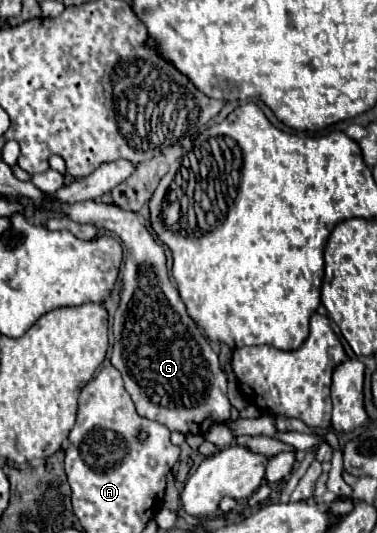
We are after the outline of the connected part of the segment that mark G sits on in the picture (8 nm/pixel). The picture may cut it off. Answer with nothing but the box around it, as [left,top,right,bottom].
[49,201,231,435]

